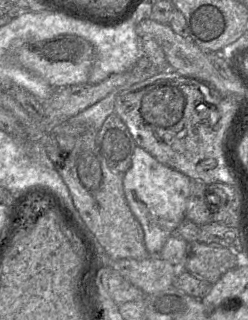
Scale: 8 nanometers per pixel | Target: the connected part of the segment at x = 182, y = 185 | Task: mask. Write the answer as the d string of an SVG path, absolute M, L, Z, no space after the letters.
M136 146L129 170L123 174L127 204L144 232L144 243L151 255L158 255L167 239L175 234L185 218L191 179L159 161L142 147Z

